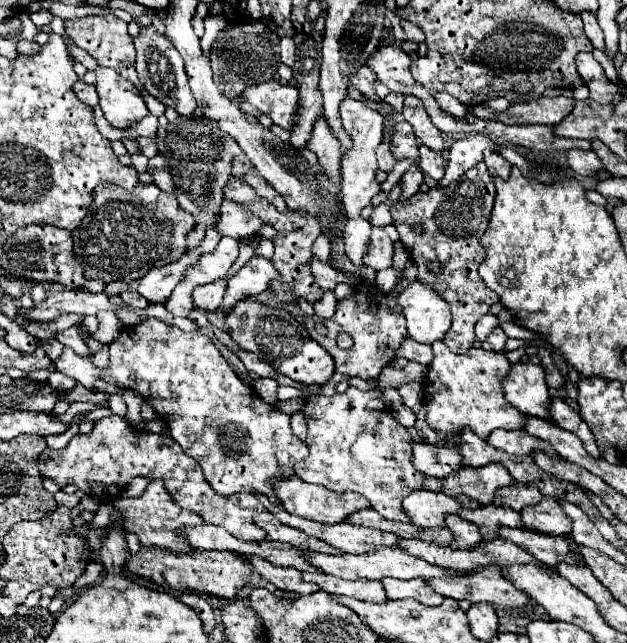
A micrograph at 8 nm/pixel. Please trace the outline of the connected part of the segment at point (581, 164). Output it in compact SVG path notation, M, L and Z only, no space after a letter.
M570 149L566 151L566 163L568 167L584 177L594 177L596 171L602 169L600 159L592 151L582 151L582 149Z

